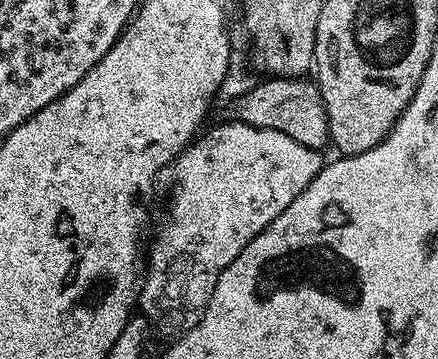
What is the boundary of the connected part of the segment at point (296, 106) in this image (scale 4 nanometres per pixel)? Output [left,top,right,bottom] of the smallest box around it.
[237,77,330,152]

